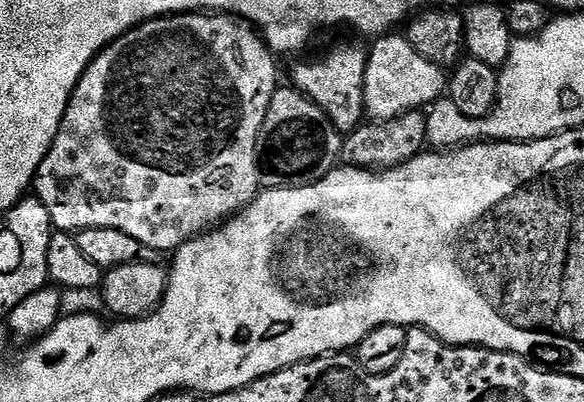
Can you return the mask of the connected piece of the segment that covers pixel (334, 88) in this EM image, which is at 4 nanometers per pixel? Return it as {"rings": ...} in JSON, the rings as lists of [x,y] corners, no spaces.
{"rings":[[[337,45],[322,61],[309,61],[293,69],[292,84],[310,97],[335,123],[342,135],[348,135],[362,124],[365,112],[365,72],[367,53],[357,45]]]}

